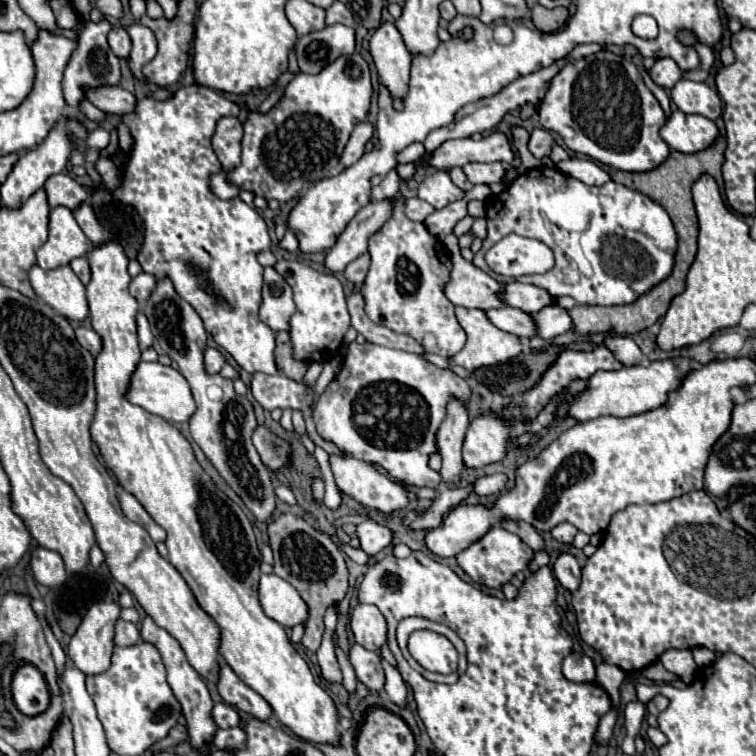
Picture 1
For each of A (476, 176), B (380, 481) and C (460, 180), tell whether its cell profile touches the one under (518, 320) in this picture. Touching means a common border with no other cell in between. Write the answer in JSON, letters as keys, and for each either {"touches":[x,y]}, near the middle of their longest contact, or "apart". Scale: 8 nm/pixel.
{"A":"apart","B":"apart","C":"apart"}

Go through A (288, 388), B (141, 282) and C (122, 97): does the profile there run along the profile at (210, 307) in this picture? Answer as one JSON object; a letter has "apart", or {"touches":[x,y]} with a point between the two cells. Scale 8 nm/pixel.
{"A":{"touches":[264,372]},"B":{"touches":[151,274]},"C":{"touches":[129,110]}}

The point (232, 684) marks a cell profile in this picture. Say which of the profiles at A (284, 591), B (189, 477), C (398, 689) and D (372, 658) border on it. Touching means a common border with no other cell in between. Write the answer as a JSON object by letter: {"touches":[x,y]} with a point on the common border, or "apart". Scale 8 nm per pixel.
{"A":"apart","B":{"touches":[250,687]},"C":"apart","D":"apart"}

